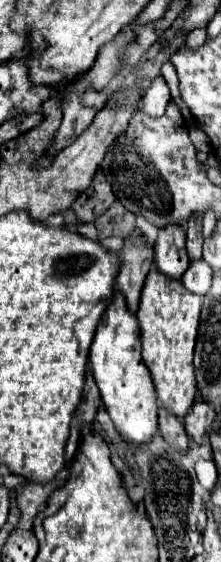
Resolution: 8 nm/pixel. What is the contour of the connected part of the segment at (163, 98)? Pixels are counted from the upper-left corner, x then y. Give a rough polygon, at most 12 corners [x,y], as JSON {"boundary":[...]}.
{"boundary":[[158,75],[144,95],[144,113],[162,117],[170,89]]}

